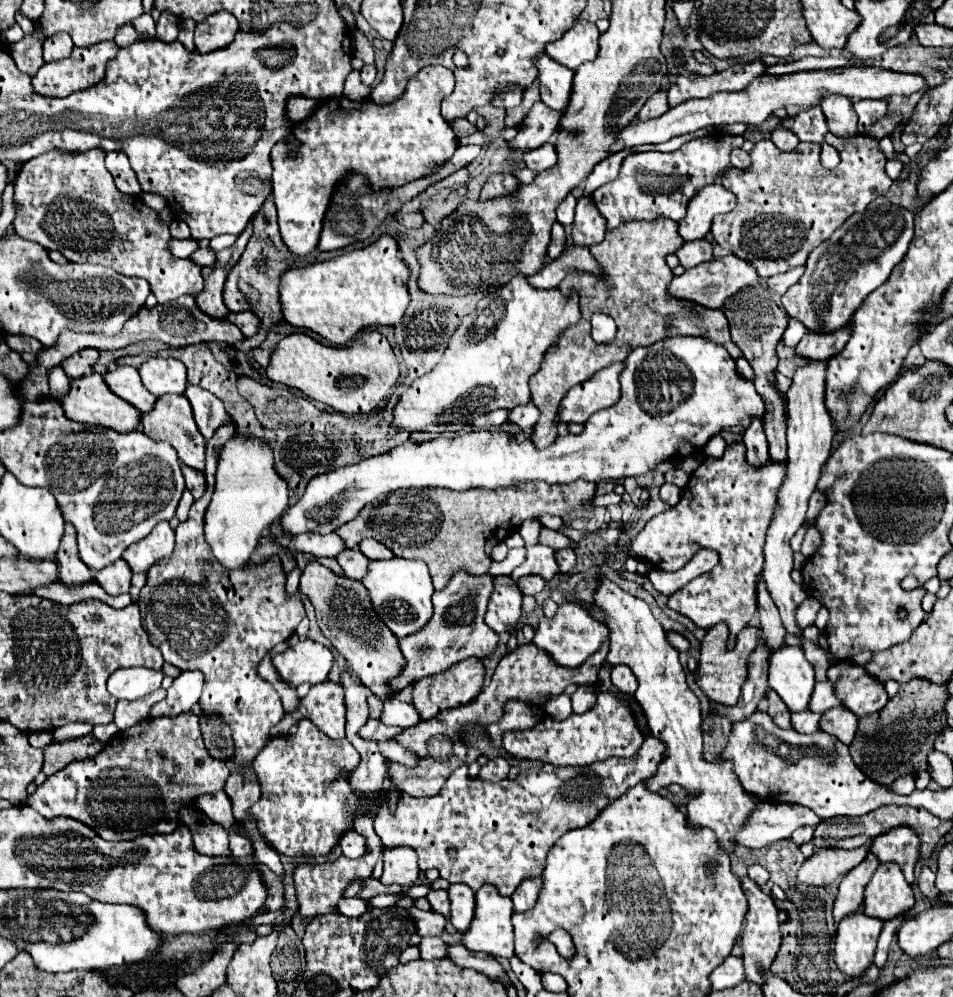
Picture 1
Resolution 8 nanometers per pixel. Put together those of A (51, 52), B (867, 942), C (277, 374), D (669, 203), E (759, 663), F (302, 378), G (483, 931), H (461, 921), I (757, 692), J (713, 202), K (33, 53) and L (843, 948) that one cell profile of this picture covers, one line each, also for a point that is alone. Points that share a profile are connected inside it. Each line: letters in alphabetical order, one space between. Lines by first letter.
A
B L
C F
D
E I
G
H
J
K

